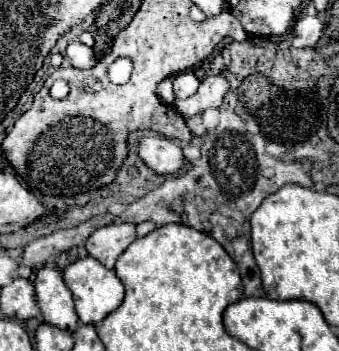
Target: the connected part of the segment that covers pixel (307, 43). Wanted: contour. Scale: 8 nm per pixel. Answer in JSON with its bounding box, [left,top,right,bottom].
[292,16,322,48]

